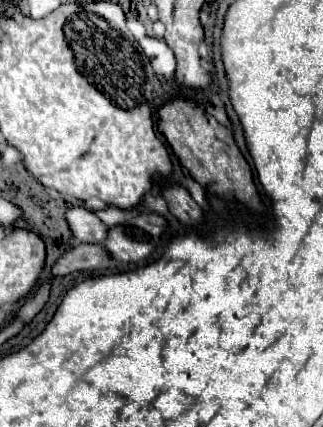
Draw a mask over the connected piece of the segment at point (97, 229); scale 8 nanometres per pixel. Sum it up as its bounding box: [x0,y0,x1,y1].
[67,207,107,243]

